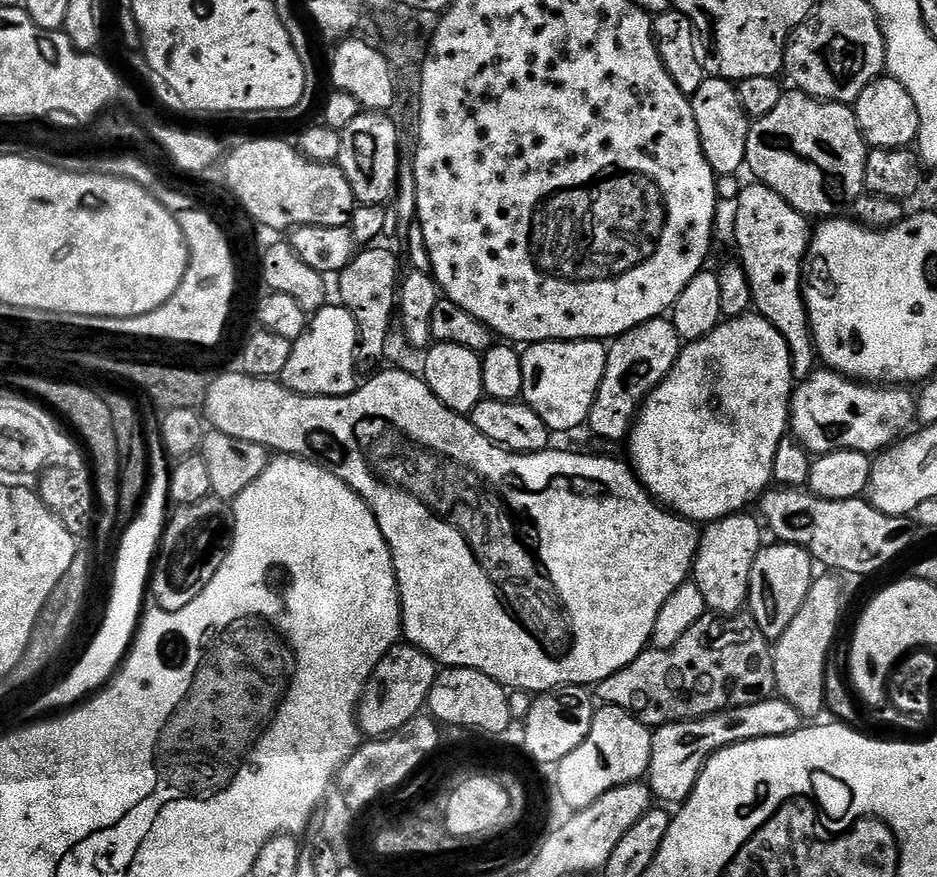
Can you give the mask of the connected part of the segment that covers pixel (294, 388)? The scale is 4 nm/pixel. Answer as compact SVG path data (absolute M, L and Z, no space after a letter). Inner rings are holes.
M332 303L311 313L302 338L292 341L290 362L286 362L286 370L282 370L279 377L284 387L292 392L303 396L349 396L358 387L358 326L350 310Z

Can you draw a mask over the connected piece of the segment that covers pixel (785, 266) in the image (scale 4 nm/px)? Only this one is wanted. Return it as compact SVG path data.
M759 182L751 183L743 185L740 196L736 199L738 214L734 248L740 251L738 260L743 264L744 273L750 282L755 311L766 317L774 326L774 330L778 330L778 334L782 334L782 338L786 338L786 346L790 350L792 359L793 377L797 381L802 381L813 372L818 364L816 346L812 343L812 327L808 325L808 308L804 305L802 291L804 262L810 243L810 220L798 210L794 210L794 206L790 206L790 202L786 202L786 198L774 194L774 190L770 190L770 186Z

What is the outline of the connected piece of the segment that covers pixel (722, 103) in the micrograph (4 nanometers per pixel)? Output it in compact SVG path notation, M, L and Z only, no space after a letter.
M708 76L690 97L694 110L694 122L698 122L698 134L706 162L710 162L717 177L737 175L745 167L746 142L750 121L742 110L742 102L736 93L736 84L721 76Z

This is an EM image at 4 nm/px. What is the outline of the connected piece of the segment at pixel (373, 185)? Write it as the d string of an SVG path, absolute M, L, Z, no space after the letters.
M365 111L340 132L342 150L338 163L342 174L346 174L346 182L350 182L350 190L354 190L357 205L384 206L396 195L396 179L400 173L396 143L400 136L390 117L392 116L383 111Z

